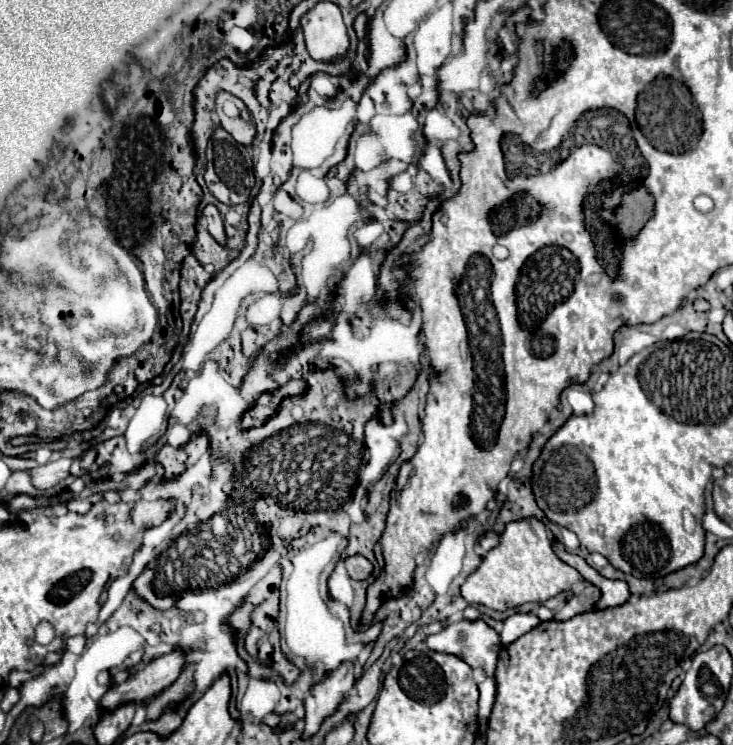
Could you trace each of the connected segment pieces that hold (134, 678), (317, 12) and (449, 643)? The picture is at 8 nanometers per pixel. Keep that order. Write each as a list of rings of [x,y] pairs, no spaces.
[[[176,647],[166,655],[154,657],[142,669],[130,671],[128,679],[116,687],[112,687],[100,701],[102,709],[114,709],[128,701],[146,701],[154,693],[170,687],[182,669],[186,667],[186,651]]]
[[[320,1],[300,19],[306,49],[316,61],[332,61],[348,51],[348,33],[338,5]]]
[[[466,619],[466,633],[446,633],[446,639],[428,639],[428,647],[432,651],[452,653],[472,669],[484,669],[484,673],[492,677],[502,643],[500,635],[482,619]]]

